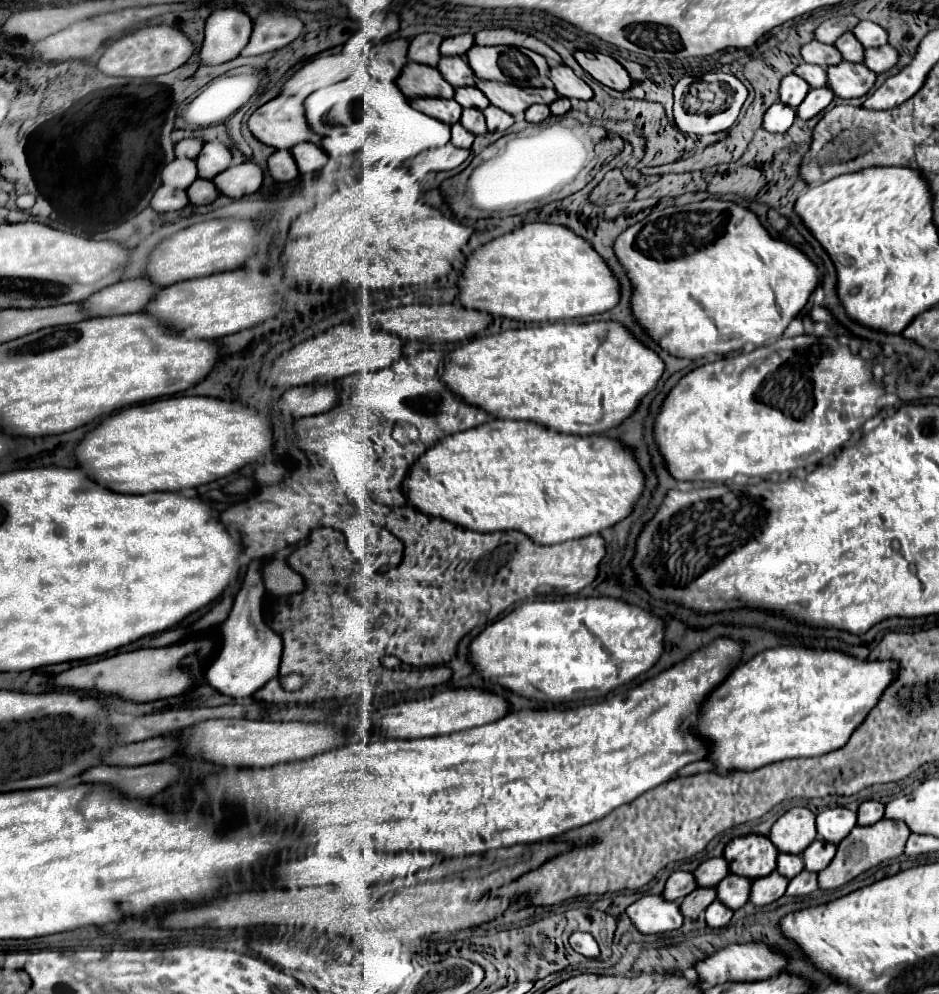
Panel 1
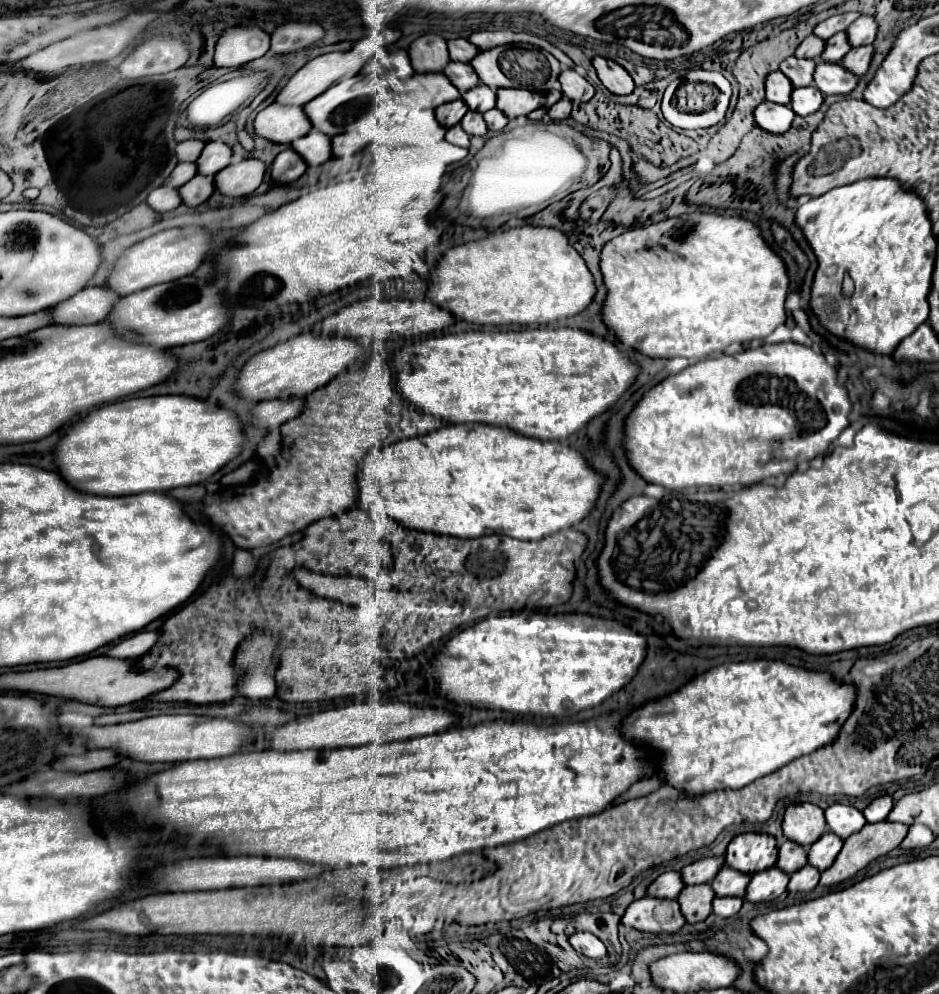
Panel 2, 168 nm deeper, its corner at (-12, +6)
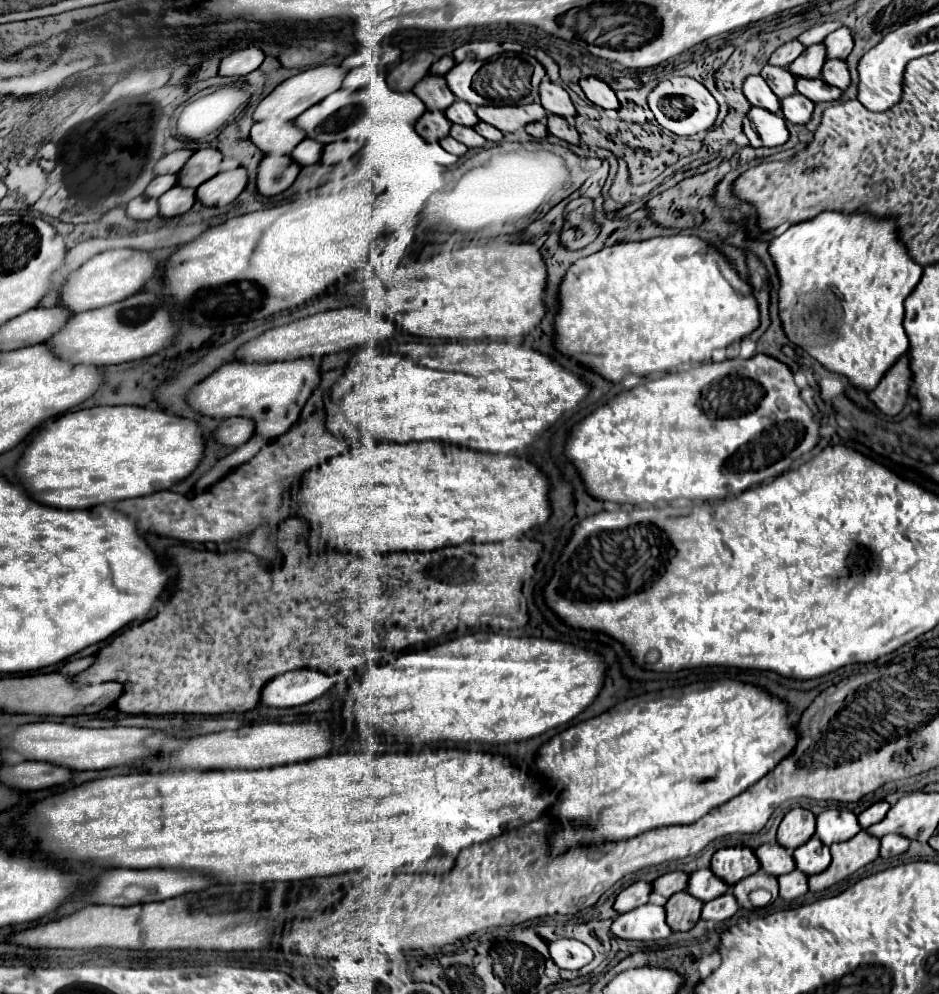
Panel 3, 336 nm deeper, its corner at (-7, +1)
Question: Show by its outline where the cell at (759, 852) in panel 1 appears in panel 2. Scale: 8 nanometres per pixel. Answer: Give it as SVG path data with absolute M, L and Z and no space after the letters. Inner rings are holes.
M746 833L730 841L724 861L728 867L752 875L762 869L770 869L776 861L776 839L764 833Z

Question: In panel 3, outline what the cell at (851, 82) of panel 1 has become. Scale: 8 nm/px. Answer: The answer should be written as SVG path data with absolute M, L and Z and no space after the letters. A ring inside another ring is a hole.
M797 78L797 92L801 92L803 96L807 96L813 102L839 100L839 96L843 94L835 86L825 84L821 78Z

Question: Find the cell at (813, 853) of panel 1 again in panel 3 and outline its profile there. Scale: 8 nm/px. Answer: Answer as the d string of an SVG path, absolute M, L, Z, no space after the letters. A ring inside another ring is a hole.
M813 836L809 840L809 844L803 844L801 848L795 848L793 852L797 870L813 876L819 874L821 870L825 870L831 864L831 854L829 854L829 846L825 846L817 836Z

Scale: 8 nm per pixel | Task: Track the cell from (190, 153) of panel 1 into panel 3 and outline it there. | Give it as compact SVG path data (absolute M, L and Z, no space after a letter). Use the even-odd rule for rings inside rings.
M175 150L175 152L171 152L171 154L165 154L165 156L157 162L155 172L157 172L157 174L177 174L177 172L185 166L185 162L189 160L191 154L193 154L191 150Z

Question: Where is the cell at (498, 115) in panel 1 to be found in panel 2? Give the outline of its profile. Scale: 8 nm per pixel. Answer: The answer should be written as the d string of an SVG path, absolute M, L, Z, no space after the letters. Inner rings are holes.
M490 109L484 113L484 121L490 131L502 131L508 123L508 117L502 117L502 113L498 109Z

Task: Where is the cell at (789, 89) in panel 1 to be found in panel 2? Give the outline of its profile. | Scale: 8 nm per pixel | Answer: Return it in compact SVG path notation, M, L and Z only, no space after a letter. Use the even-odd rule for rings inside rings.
M772 71L770 75L766 75L764 89L766 89L766 99L768 99L768 101L780 103L780 105L790 105L792 85L790 85L788 77L784 77L782 73Z

